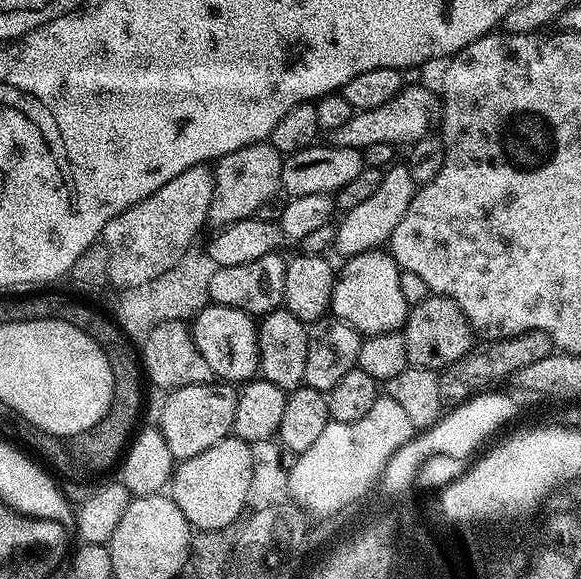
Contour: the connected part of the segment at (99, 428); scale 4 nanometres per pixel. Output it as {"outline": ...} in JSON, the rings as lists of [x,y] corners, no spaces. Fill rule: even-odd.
{"outline":[[[65,295],[21,297],[21,307],[17,307],[17,315],[21,315],[19,323],[32,319],[62,319],[64,315],[69,315],[69,319],[73,319],[71,325],[81,323],[81,331],[87,333],[87,337],[91,337],[101,346],[107,361],[111,365],[111,373],[113,374],[113,400],[111,405],[104,417],[94,427],[79,433],[81,439],[76,439],[74,435],[68,437],[50,435],[45,439],[48,433],[40,431],[38,427],[26,426],[24,428],[24,442],[28,443],[33,439],[33,442],[28,446],[58,476],[66,475],[69,479],[85,479],[88,475],[97,475],[100,471],[107,470],[113,462],[116,464],[122,458],[127,444],[132,440],[139,427],[137,418],[141,415],[143,368],[139,362],[138,352],[128,336],[121,331],[121,328],[112,318],[109,318],[105,323],[101,323],[101,314],[100,310],[92,311],[85,303],[72,303]]]}

